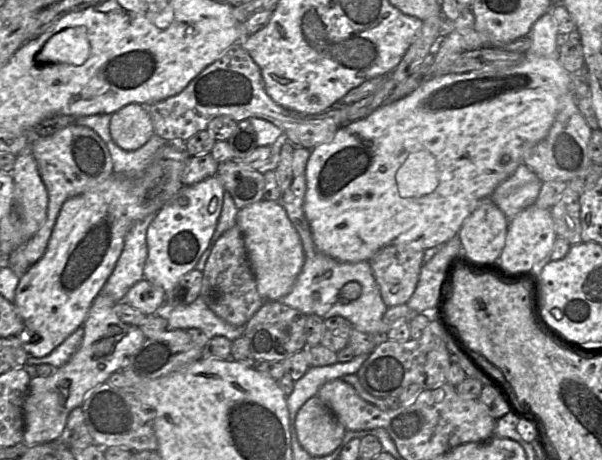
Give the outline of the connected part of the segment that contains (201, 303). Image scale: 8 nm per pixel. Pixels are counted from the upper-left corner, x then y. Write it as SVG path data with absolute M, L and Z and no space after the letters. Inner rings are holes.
M200 295L186 306L170 306L165 303L156 314L167 320L168 330L198 328L210 338L224 336L231 341L244 335L245 326L232 325L218 317Z

